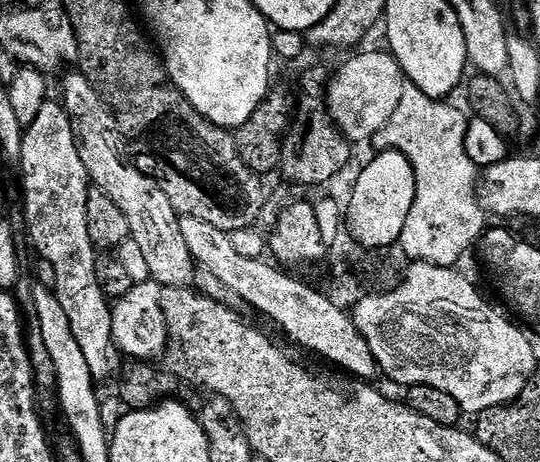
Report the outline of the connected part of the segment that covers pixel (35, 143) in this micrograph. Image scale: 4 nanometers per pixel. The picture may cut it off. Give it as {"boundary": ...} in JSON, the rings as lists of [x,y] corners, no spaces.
{"boundary":[[[48,100],[41,112],[37,112],[37,120],[25,128],[17,170],[23,173],[25,230],[31,233],[36,255],[49,260],[53,272],[57,272],[53,291],[69,316],[74,339],[89,364],[89,371],[96,380],[107,378],[111,374],[111,354],[115,345],[112,303],[101,292],[101,284],[97,284],[97,251],[89,240],[87,219],[87,169],[81,164],[81,152],[77,152],[73,124],[58,101]]]}

